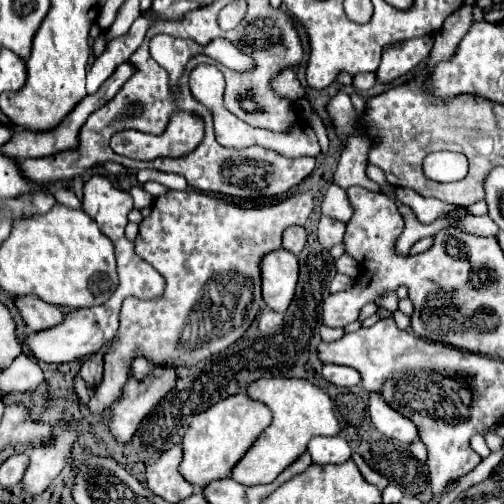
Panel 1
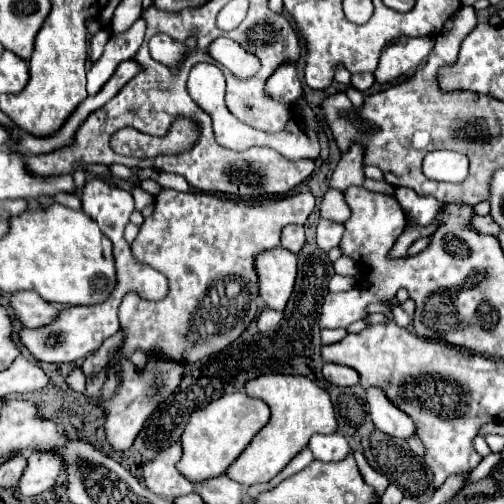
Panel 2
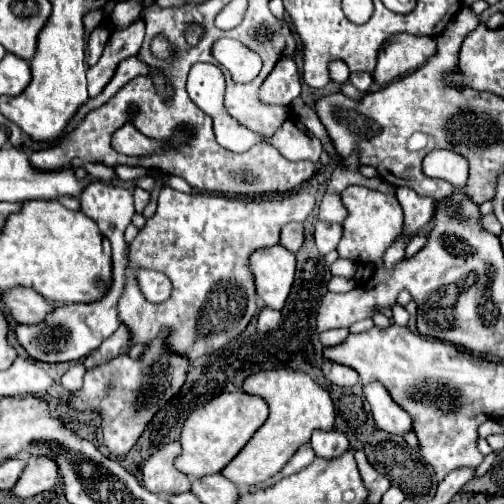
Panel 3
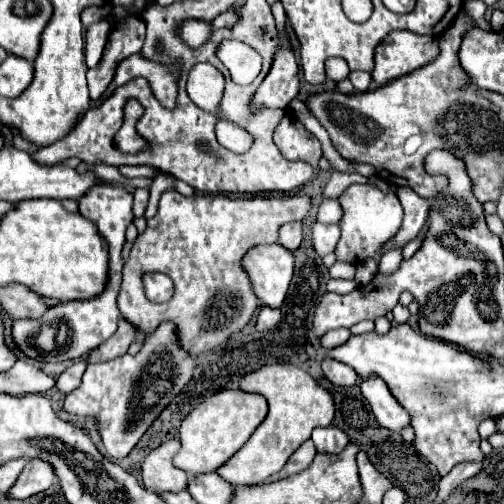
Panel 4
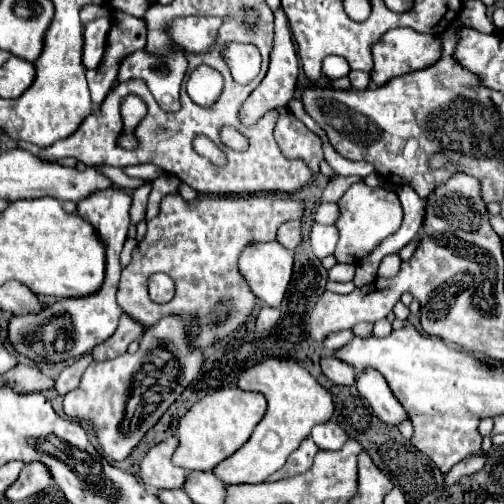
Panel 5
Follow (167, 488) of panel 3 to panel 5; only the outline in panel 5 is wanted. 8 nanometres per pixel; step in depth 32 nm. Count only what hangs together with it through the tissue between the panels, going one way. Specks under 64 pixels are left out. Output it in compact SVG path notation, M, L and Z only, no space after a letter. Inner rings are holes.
M170 436L160 444L154 444L140 462L140 478L148 488L180 488L186 480L186 470L172 464L172 454L178 446L178 438Z

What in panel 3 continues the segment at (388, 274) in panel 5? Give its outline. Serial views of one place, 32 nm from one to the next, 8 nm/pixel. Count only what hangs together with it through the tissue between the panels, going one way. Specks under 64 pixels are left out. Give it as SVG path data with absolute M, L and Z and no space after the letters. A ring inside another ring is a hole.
M396 240L388 250L386 250L386 254L384 254L384 260L382 260L382 264L384 264L384 268L394 268L400 260L404 260L404 246L406 246L406 242L404 240Z

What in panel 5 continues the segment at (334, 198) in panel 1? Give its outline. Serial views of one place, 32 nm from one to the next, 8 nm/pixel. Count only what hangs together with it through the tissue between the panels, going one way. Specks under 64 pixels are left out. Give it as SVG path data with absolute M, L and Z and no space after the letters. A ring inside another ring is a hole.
M320 204L314 212L314 222L318 224L334 224L338 218L338 204Z

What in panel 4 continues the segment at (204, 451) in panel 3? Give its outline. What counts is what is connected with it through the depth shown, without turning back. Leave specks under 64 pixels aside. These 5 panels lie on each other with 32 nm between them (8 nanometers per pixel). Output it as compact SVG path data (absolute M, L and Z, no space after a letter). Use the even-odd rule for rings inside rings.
M224 390L216 396L208 396L208 400L202 400L180 426L180 452L174 456L174 464L194 474L206 474L214 472L218 466L222 466L232 454L236 454L242 444L252 436L256 426L264 420L268 412L268 404L260 394L250 394L244 390Z

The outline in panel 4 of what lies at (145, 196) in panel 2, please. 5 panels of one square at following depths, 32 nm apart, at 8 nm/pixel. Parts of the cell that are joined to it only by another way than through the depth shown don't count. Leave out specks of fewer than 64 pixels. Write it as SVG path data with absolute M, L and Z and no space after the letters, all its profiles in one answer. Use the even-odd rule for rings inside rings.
M136 188L136 194L134 194L134 206L132 206L134 218L142 218L142 216L144 216L146 204L148 204L148 188Z

